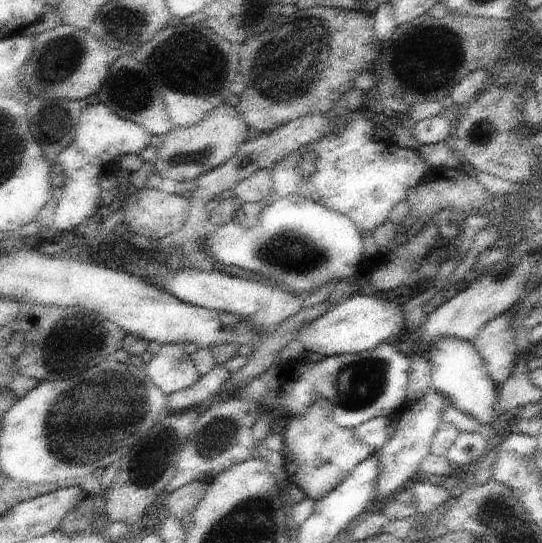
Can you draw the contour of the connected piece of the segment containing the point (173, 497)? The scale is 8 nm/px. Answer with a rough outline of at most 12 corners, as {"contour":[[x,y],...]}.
{"contour":[[190,482],[169,494],[165,505],[181,521],[197,510],[208,486]]}

